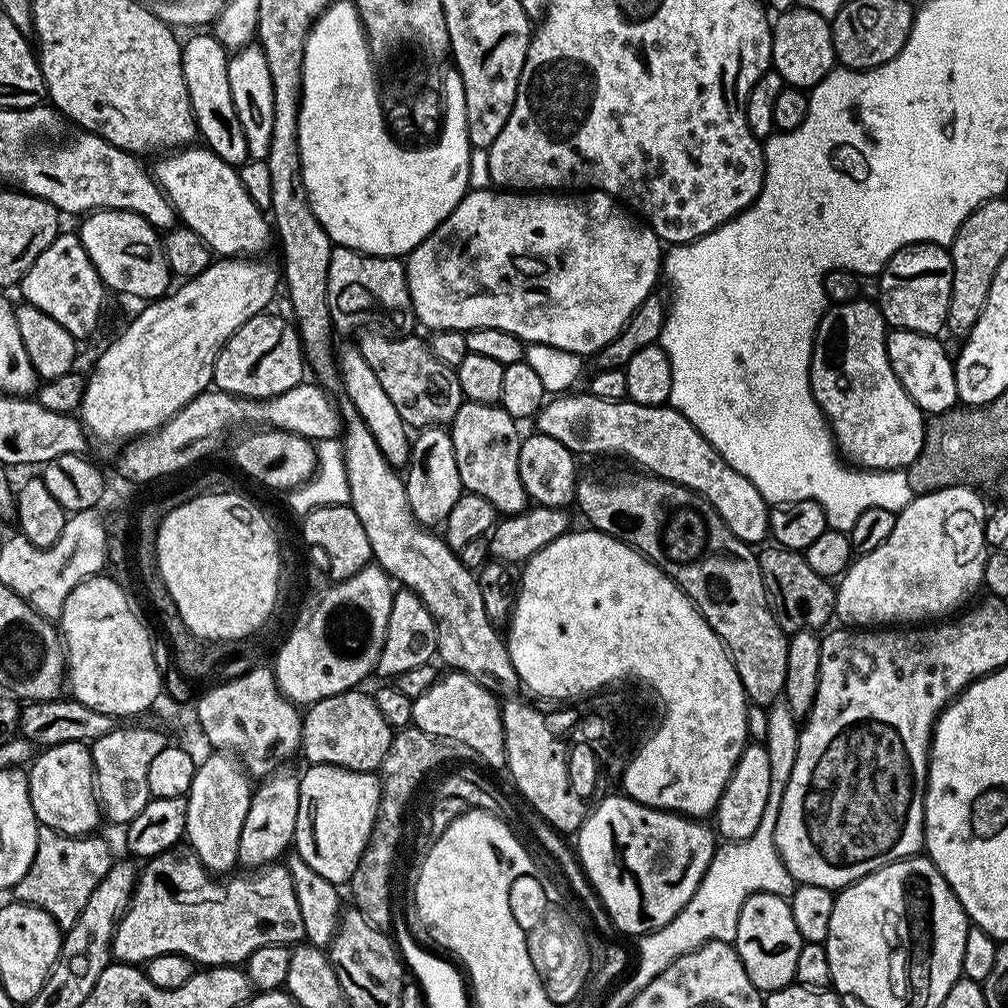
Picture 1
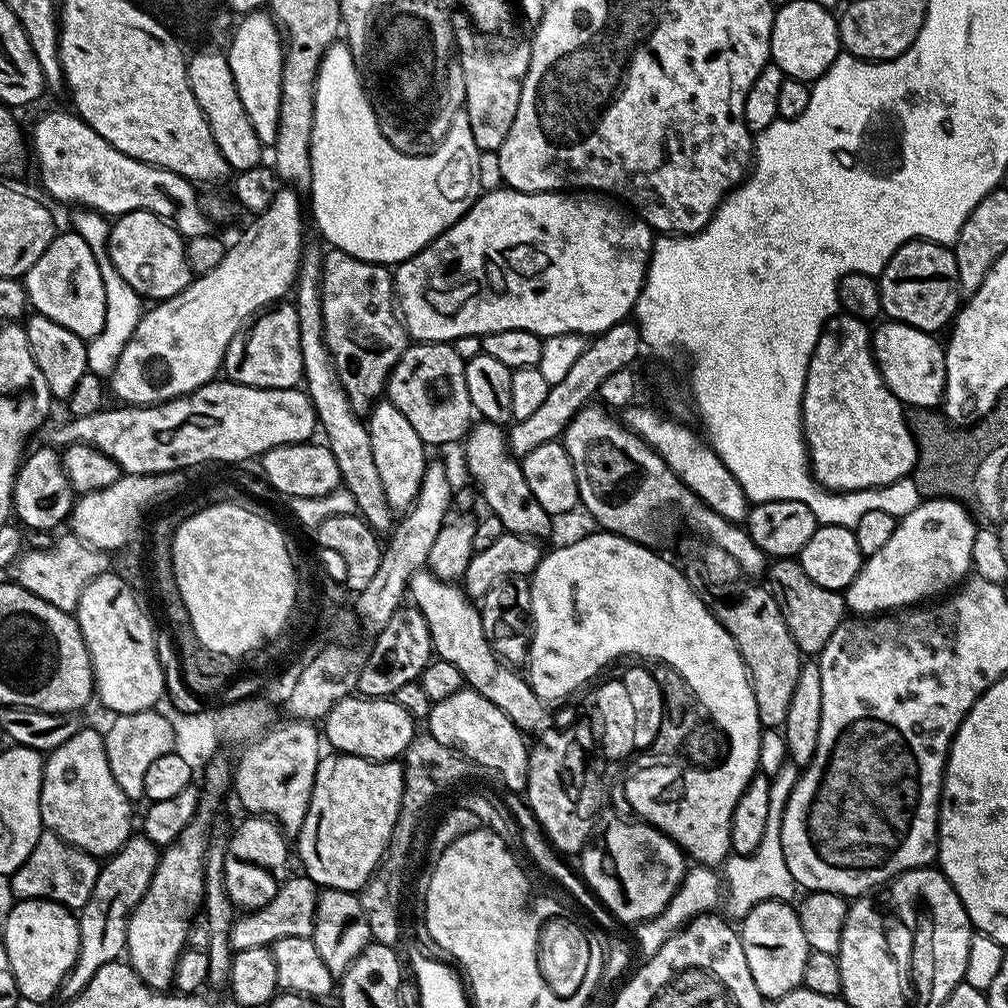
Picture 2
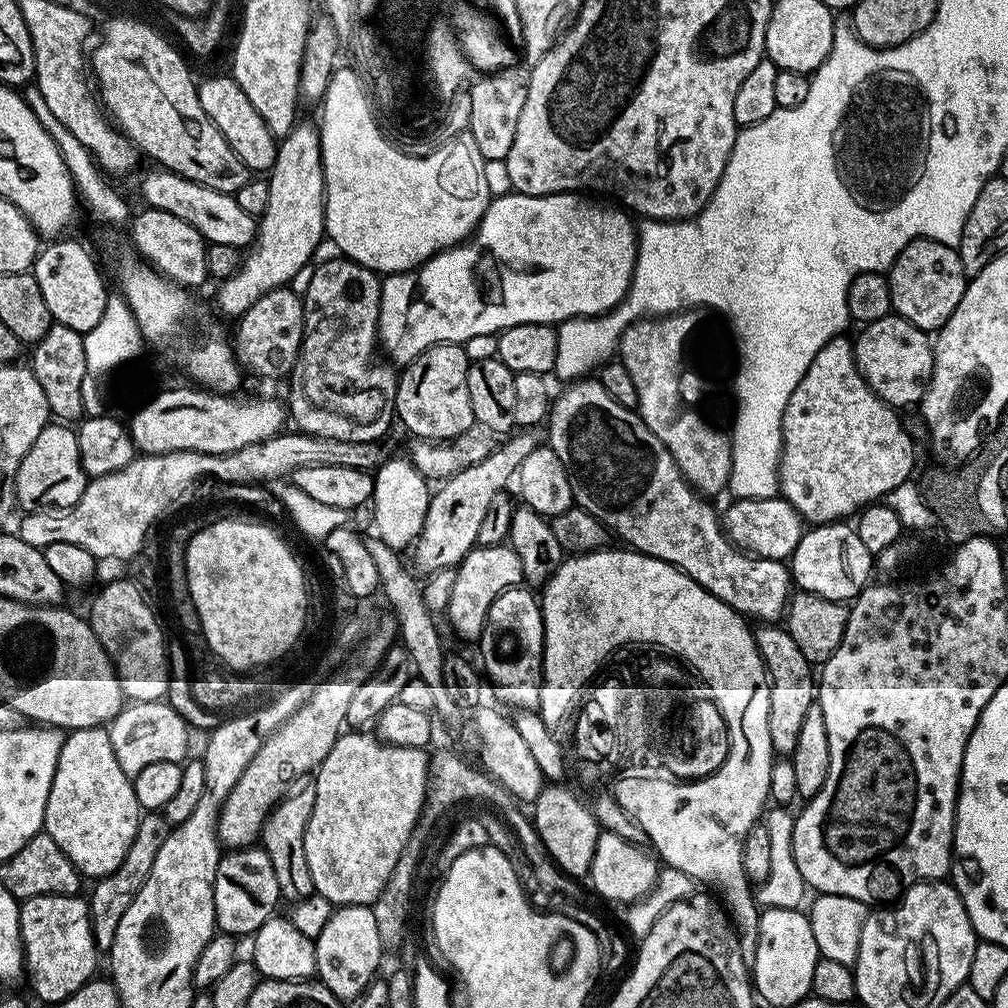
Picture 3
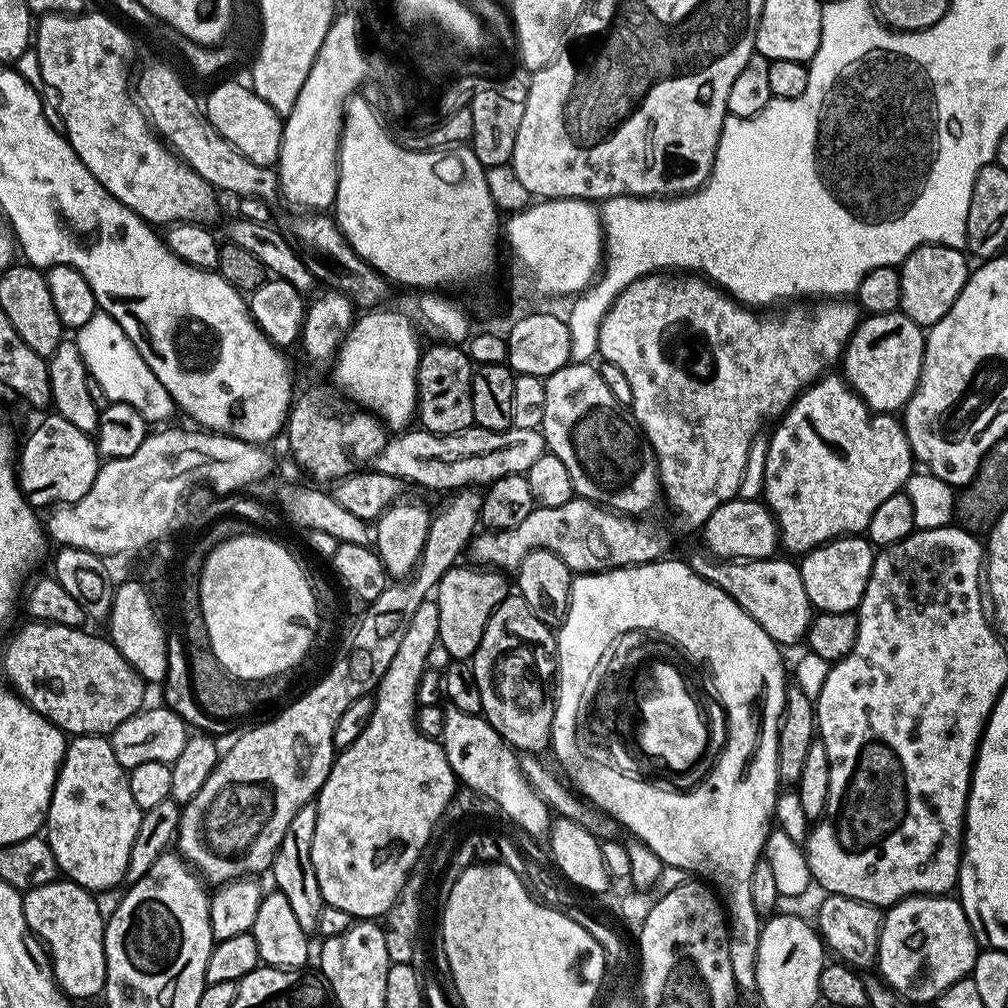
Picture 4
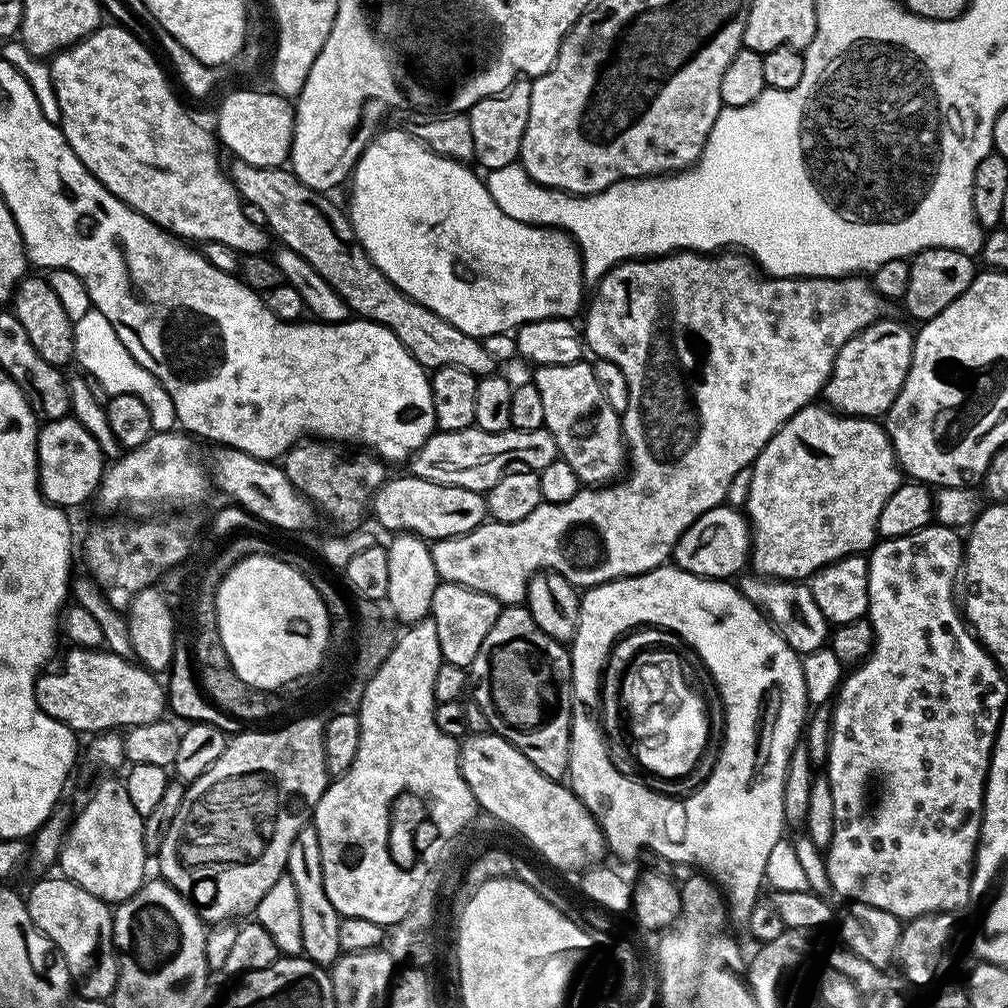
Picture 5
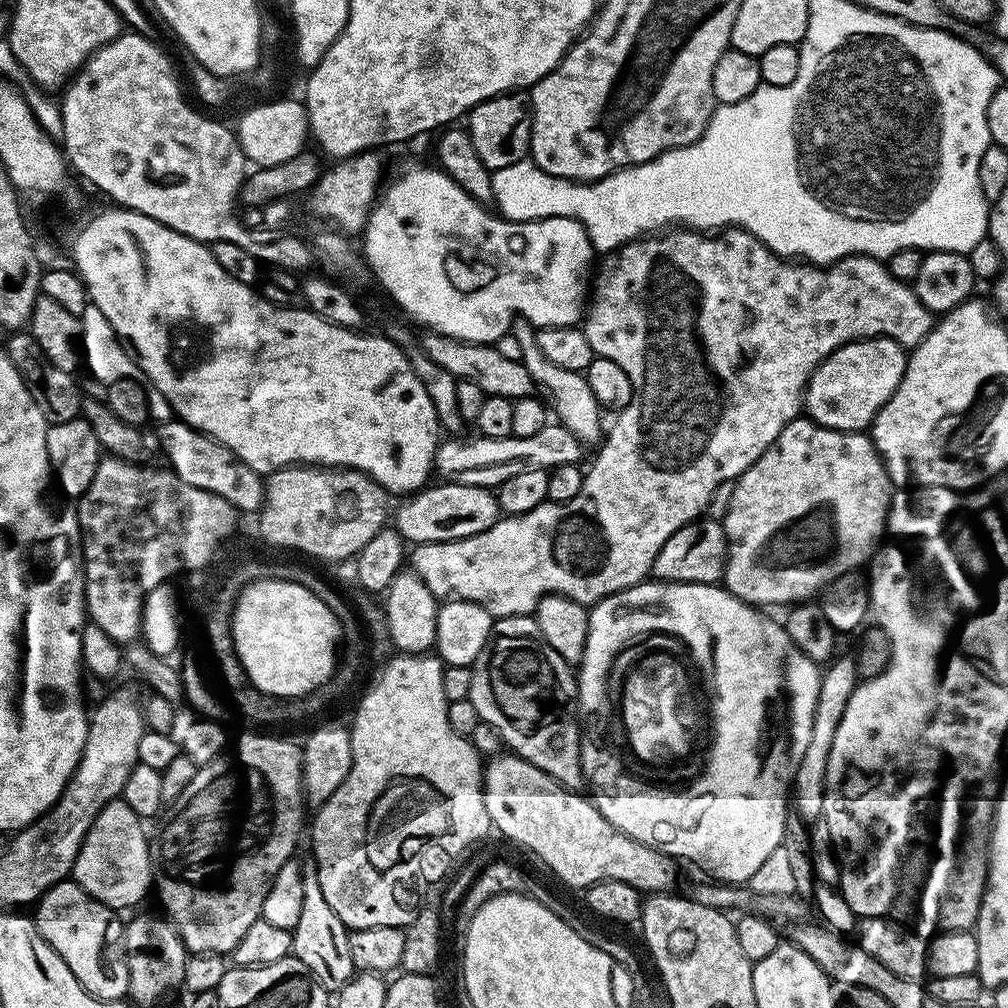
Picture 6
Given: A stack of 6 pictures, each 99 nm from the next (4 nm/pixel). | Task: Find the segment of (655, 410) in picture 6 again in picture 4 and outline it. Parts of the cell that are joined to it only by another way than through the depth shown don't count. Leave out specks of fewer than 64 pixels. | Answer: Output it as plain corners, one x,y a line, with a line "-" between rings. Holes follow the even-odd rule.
653,274
650,276
643,276
641,280
636,280
630,286
626,286
626,290
622,290
622,294
618,294
618,298
613,304
610,306
610,310
606,315
602,318
602,322
600,323
600,329
598,330
598,334
596,337
598,338
598,352
602,357
603,363
613,364
614,366
618,366
618,370
622,370
622,374
626,374
627,380
630,382
630,394
632,395
632,402
630,405
630,411
633,416
636,417
636,423
640,425
640,431
648,445
649,448
654,450
654,454
656,455
657,462
660,463
660,483
662,485
662,496
666,501
668,500
668,504
670,507
676,511
676,516
681,520
682,523
685,524
688,528
696,528
699,529
705,522
706,518
710,518
710,514
714,514
714,510
718,510
718,506
720,504
726,503
727,500
737,499
738,493
741,491
743,482
744,482
744,471
746,470
746,462
748,461
748,451
752,449
753,440
757,439
761,435
760,427
763,426
764,420
768,420
773,416
773,418
779,417
781,414
787,412
788,407
792,405
793,400
796,399
797,396
800,395
801,392
804,391
805,388
810,384
815,384
817,380
820,379
821,376
825,375
829,371
828,368
832,363
839,361
841,357
844,355
845,348
848,347
848,339
852,337
852,331
855,330
856,325
858,323
858,315
856,316
856,312
858,313
858,308
855,303
851,299
848,298
824,298
819,302
813,303
816,304
811,308
811,303
808,302
796,302
791,306
793,308
788,308
785,312
772,312
776,310
768,310
765,316
759,316
759,311
753,310
751,307
745,306
740,303
739,300
735,300
733,296
728,295
727,292
722,288
717,288
715,284
710,280
704,279
703,276
699,274
676,274
673,280
667,280
667,275
664,274
-
573,498
570,502
566,502
566,506
554,506
553,508
541,508
539,506
533,507
530,514
526,514
525,520
518,522
518,526
510,526
510,530
502,530
501,532
493,532
491,530
481,531
479,534
472,537
472,542
470,545
470,556
472,556
477,565
487,566
490,568
495,568
497,570
511,570
519,569
522,558
526,558
526,554
530,554
530,550
535,548
545,548
550,550
554,554
558,554
558,558
562,558
562,562
566,562
566,566
573,574
583,574
586,572
608,572
611,568
618,568
621,570
626,570
630,566
635,564
651,564
653,560
661,559
665,555
664,552
668,548
668,536
659,528
656,524
647,524
649,521
644,518
633,518
630,516
621,516
619,512
613,512
603,506
597,506
590,503
588,500
581,500
579,498

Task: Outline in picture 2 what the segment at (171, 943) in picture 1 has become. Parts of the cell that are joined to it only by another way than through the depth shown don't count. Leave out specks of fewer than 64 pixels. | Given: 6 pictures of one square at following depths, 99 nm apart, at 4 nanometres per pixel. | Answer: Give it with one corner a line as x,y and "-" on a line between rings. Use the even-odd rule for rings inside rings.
303,874
289,875
280,885
278,894
266,906
249,911
235,921
232,926
232,946
236,952
249,950
251,947
269,947
282,938
310,938
316,925
316,901
318,885

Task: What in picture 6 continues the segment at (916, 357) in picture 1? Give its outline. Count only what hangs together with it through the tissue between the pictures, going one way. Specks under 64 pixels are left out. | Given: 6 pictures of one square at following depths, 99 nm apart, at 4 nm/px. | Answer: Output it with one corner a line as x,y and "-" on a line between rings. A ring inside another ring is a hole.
873,336
843,344
839,350
831,352
828,359
821,362
808,379
808,386
802,393
802,408
808,411
805,412
807,419
839,432
864,432
871,429
872,419
880,413
882,406
886,406
894,390
898,390
898,382
902,382
908,357
906,349
889,336

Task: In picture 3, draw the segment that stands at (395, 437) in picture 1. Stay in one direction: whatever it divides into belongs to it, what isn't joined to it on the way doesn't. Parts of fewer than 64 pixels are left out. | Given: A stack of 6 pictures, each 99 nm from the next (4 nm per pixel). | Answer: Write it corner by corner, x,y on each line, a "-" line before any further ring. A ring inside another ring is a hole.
400,456
394,457
393,460
392,457
385,459
384,463
375,469
370,501
372,520
376,523
375,535
391,548
411,549
424,528
429,495
429,481
412,465
411,459
404,457
403,460

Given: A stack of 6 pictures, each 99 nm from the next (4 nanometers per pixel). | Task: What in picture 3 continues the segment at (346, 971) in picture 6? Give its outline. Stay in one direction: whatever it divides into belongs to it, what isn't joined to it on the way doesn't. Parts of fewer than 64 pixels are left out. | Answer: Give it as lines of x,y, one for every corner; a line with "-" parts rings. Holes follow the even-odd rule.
312,786
299,788
295,789
296,793
293,791
285,795
265,820
262,829
262,847
270,854
270,860
274,862
274,874
278,874
281,897
285,901
303,902
314,892
310,878
310,866
306,863
306,826
310,822
310,814
314,814
316,790

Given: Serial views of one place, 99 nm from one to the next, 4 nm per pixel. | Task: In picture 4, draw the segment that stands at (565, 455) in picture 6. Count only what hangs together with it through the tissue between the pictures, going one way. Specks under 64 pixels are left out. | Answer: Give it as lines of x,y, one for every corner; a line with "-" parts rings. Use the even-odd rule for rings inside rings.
470,427
458,434
439,436
433,432
423,430
404,430
393,435
384,445
374,461
375,471
390,474
395,480
412,484
421,484
424,488
437,488
447,493
449,490
459,490
473,486
487,486
493,484
498,478
510,474
527,474
530,466
538,462
538,458
546,455
544,434
539,428
507,428
504,432
495,432
485,428

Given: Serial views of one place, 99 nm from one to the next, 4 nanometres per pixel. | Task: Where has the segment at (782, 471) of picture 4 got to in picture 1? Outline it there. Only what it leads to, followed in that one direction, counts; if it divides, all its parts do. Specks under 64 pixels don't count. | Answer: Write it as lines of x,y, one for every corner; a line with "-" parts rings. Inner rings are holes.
857,298
845,304
832,304
820,318
816,339
812,342
810,386
812,397
828,421
839,455
860,470
890,472
907,470
918,458
924,445
926,414
908,397
902,382
890,366
886,342
890,331
880,312
879,303

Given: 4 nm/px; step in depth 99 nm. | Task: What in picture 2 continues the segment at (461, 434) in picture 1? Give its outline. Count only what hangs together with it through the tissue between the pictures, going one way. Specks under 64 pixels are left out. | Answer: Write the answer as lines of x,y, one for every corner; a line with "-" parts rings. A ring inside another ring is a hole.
487,422
473,423
463,441
464,460
468,463
468,472
476,479
480,487
480,496
489,513
499,518
505,532
513,532
515,536
541,538
552,532
554,518
546,510
542,510
538,498
526,483
521,461
512,455
508,448
508,438
505,429
498,424

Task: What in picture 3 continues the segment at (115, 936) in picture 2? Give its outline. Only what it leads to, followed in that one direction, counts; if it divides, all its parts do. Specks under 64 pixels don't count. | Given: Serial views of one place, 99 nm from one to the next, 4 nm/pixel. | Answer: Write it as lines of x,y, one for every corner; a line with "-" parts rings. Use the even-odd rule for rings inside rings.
148,810
143,813
138,822
138,830
134,834
134,842
130,842
130,850
126,850
126,858
122,858
122,866
114,870
114,874
101,876
95,881
92,896
88,900
88,912
92,923
92,933
97,949
111,949
114,934
118,934
118,922
122,922
122,914
130,907
130,902
142,890
142,882
150,878
150,870
154,866
154,858
158,850
162,850
162,842
166,842
170,825
163,811

